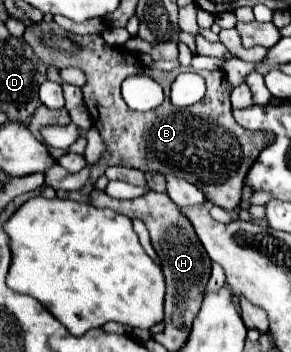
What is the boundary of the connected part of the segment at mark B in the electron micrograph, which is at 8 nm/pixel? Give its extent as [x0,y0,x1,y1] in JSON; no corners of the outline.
[23,23,267,211]

